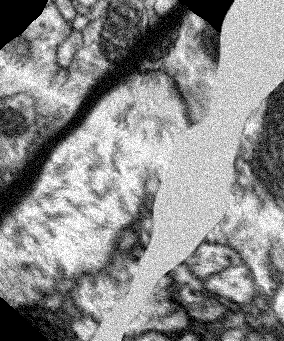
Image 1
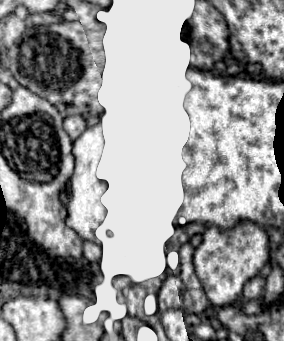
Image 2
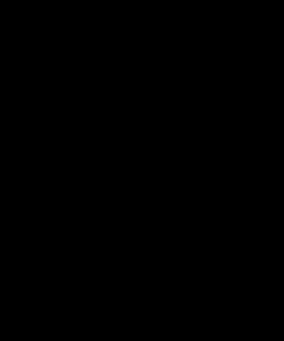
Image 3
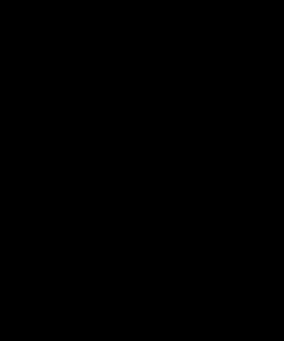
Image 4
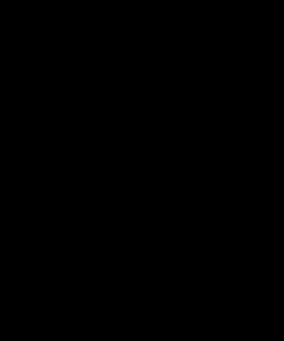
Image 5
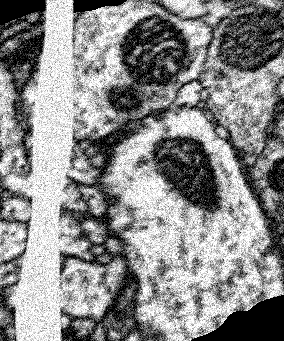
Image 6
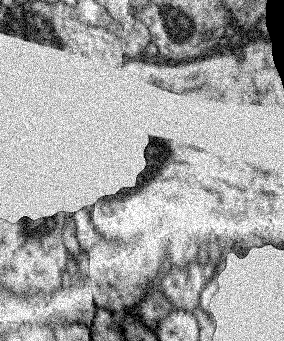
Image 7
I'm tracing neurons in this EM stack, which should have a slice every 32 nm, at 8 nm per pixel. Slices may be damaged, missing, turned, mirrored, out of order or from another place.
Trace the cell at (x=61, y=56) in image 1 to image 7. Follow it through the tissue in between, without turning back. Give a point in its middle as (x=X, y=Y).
(x=90, y=12)

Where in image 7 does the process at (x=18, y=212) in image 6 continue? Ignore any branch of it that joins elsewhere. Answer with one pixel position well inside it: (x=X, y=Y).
(x=157, y=305)

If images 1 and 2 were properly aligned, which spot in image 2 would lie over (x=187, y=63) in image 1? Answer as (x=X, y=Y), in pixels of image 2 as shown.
(x=43, y=206)

